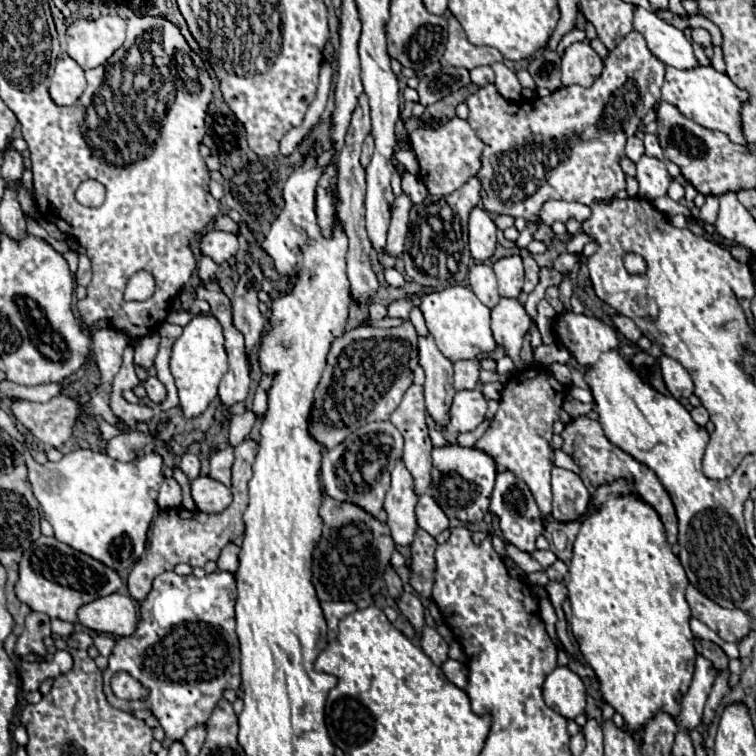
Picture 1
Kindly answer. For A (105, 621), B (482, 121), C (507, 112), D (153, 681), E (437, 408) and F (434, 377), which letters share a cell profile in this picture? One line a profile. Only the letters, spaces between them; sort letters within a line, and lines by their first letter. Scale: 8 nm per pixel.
A
B C
D
E F

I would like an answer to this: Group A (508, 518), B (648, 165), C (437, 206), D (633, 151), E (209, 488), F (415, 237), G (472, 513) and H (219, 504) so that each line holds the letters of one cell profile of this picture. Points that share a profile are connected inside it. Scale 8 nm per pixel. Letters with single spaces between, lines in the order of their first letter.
A
B
C F
D
E H
G

